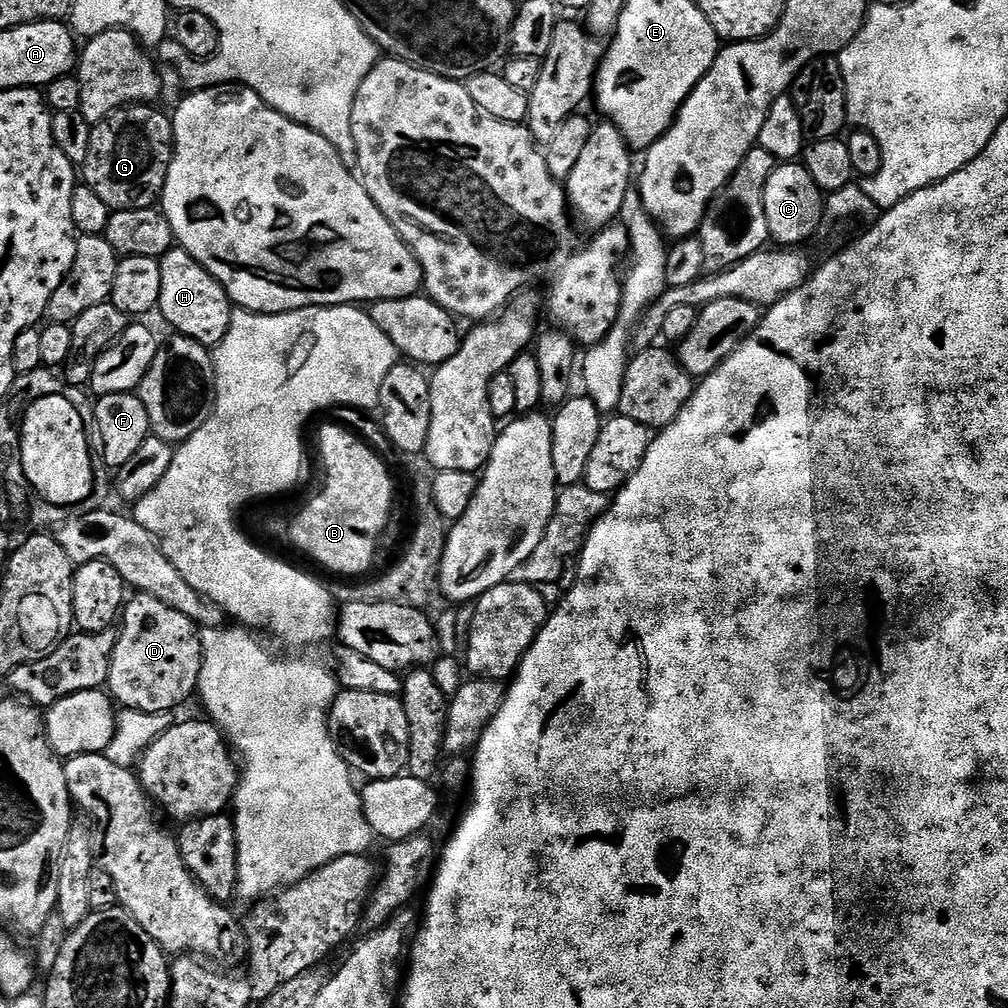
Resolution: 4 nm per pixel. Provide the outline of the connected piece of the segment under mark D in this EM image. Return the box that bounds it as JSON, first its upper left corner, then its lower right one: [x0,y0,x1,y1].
[106,594,206,713]

